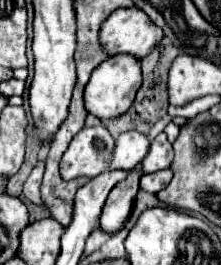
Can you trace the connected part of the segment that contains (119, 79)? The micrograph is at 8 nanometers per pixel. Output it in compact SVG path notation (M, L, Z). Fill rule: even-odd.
M113 55L107 57L93 73L91 79L85 87L85 109L87 113L99 117L99 119L109 119L109 117L119 117L123 115L133 99L137 89L141 87L141 67L139 67L139 59L131 57L131 55Z

